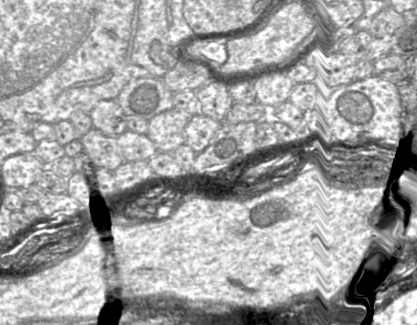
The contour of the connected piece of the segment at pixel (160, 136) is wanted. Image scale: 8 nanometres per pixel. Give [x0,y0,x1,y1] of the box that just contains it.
[148,108,192,153]

